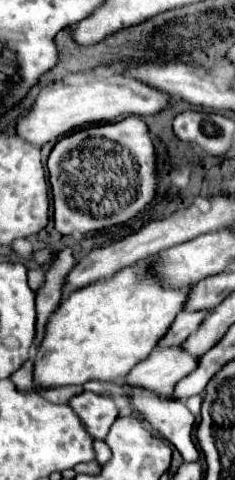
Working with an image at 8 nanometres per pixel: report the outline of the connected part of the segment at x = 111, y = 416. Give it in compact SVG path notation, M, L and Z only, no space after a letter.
M90 391L72 397L70 407L82 421L86 421L86 427L94 439L104 439L118 417L118 409L110 397L102 397Z

